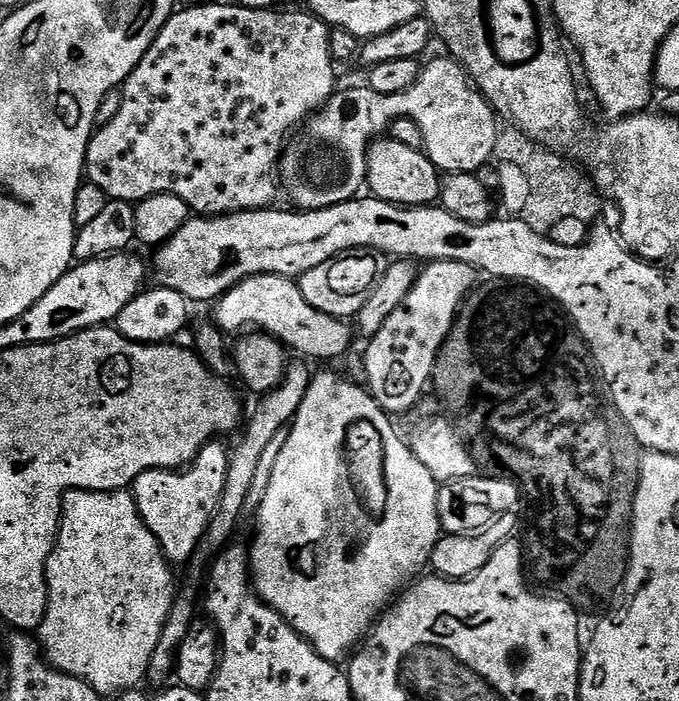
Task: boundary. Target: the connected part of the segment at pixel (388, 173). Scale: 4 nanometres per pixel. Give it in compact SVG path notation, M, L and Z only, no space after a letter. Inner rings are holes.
M381 138L368 148L368 178L366 188L378 200L401 204L407 208L432 206L440 199L441 173L432 165L427 152L410 150L402 142Z

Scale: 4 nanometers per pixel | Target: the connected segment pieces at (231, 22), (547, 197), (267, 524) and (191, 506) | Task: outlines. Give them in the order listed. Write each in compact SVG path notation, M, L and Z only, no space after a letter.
M237 2L183 8L173 12L154 38L150 50L146 50L142 62L138 62L138 66L134 66L132 73L124 80L118 92L120 105L116 113L93 131L92 140L88 143L87 179L102 189L109 200L135 202L154 194L174 194L186 202L189 210L201 216L229 216L232 212L254 212L257 208L275 205L276 192L278 196L278 165L290 137L324 107L338 88L336 68L332 65L332 40L328 37L329 25L308 10L284 12L270 8L244 8Z
M506 128L497 135L494 158L500 164L516 161L525 165L530 197L526 198L526 208L520 216L536 233L551 233L553 226L565 218L589 221L597 216L602 200L595 185L573 163L520 135L516 129Z
M320 372L311 377L308 389L306 390L306 398L302 398L302 406L298 410L295 420L292 421L290 427L287 429L286 435L283 437L282 443L279 445L280 453L276 456L276 461L272 464L272 473L268 476L268 485L264 488L264 501L260 504L260 517L256 520L256 537L253 538L252 544L250 543L250 579L252 581L252 587L257 596L264 601L265 604L269 604L271 608L275 610L282 619L293 628L296 633L302 638L306 638L314 646L314 650L322 658L331 660L333 662L344 662L353 655L354 649L367 637L370 629L375 625L378 617L393 603L394 597L397 594L403 593L405 589L409 587L421 575L420 572L423 568L429 567L432 559L432 551L437 542L440 541L442 535L442 529L440 526L440 519L438 518L438 494L440 488L438 487L438 481L430 474L430 470L426 470L426 466L422 466L422 462L418 462L418 458L412 453L411 447L406 443L402 437L396 433L396 428L391 424L389 413L385 412L381 408L380 404L372 397L372 393L368 391L367 387L361 386L360 388L356 384L351 384L348 380L343 380L340 376L335 376L332 372Z
M213 442L207 444L183 470L155 468L139 476L132 485L130 491L136 497L140 517L159 542L164 557L173 565L187 565L216 515L228 478L229 461L229 449L224 449L220 442Z

